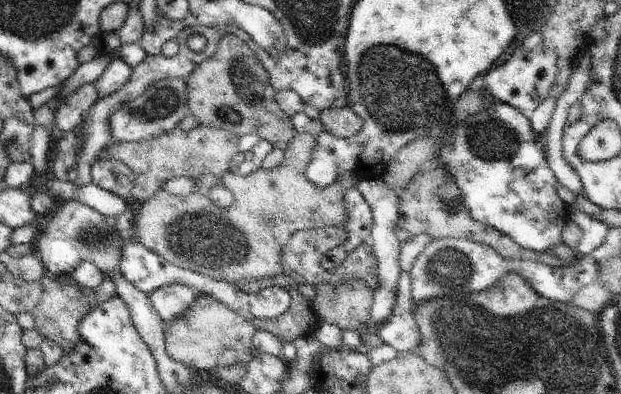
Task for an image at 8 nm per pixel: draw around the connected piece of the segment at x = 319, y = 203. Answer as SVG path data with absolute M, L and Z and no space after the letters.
M296 133L295 137L290 141L288 148L285 150L284 162L273 169L265 169L260 167L256 172L246 175L246 178L238 176L238 198L236 202L233 202L228 208L220 208L216 206L207 196L201 195L199 193L190 193L187 196L184 195L173 195L164 190L160 189L155 192L152 197L150 197L145 203L135 206L136 214L134 216L134 224L136 232L136 237L141 243L152 252L157 255L163 256L168 262L175 264L176 266L194 271L195 273L200 273L201 275L206 275L216 280L227 280L236 283L237 281L247 280L247 281L257 281L264 277L275 277L277 274L283 272L282 265L280 264L280 257L282 249L285 244L290 240L290 237L302 229L315 229L319 226L342 226L345 223L345 202L343 199L344 193L350 188L356 186L360 182L361 178L358 178L354 172L345 172L342 176L338 177L336 181L328 186L320 188L317 184L309 181L306 178L305 172L308 163L312 160L313 152L315 151L316 137L311 134L306 133Z

